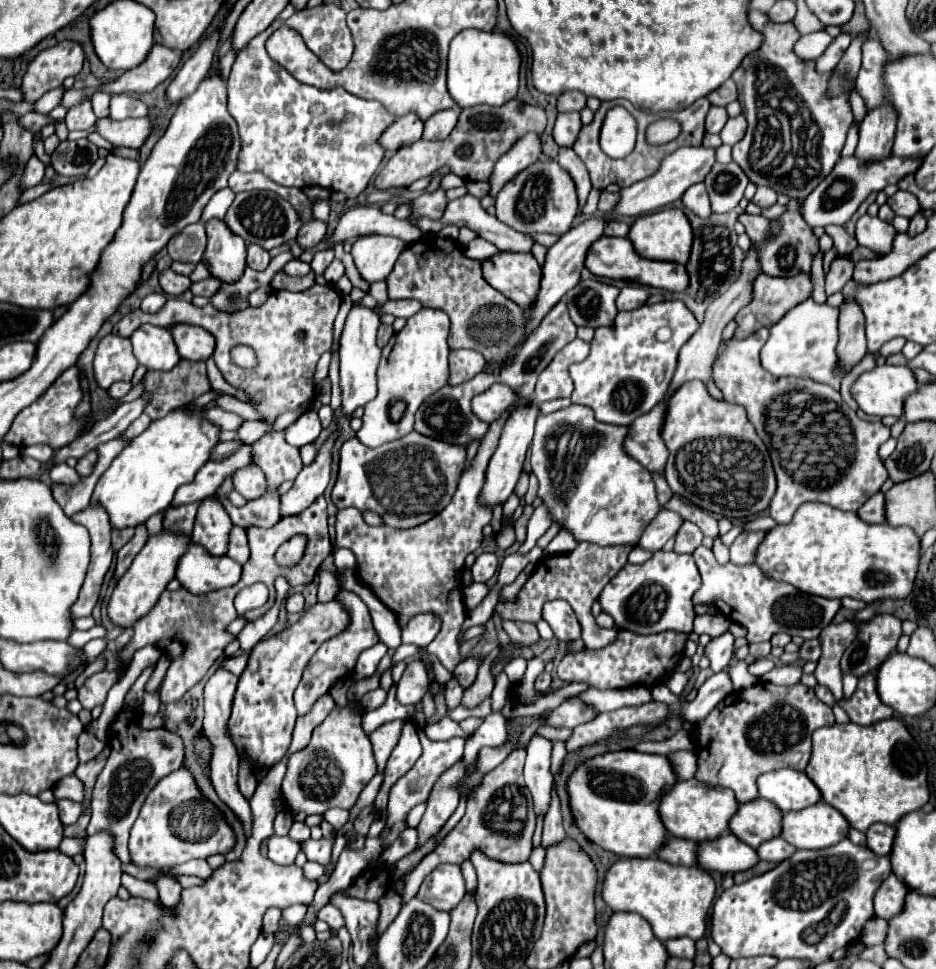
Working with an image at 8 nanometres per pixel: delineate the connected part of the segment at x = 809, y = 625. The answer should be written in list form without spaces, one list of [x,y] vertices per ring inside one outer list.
[[[700,545],[694,551],[694,559],[702,575],[702,587],[694,593],[692,601],[714,605],[730,621],[744,625],[748,629],[748,635],[746,635],[748,643],[770,641],[770,637],[776,633],[788,633],[792,637],[800,635],[802,639],[814,639],[820,635],[820,631],[832,621],[832,617],[840,609],[840,599],[806,595],[788,583],[780,583],[762,575],[762,571],[754,563],[718,565],[718,561],[714,559],[714,553],[706,549],[704,545]]]

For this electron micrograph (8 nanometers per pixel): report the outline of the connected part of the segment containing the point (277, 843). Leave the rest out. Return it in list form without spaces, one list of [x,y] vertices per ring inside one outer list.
[[[270,837],[268,841],[268,857],[278,865],[294,863],[298,851],[300,851],[300,843],[292,841],[290,837]]]

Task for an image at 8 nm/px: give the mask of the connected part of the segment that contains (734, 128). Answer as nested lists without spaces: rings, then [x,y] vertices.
[[[738,115],[734,119],[728,119],[724,129],[720,131],[720,139],[726,145],[734,145],[738,139],[742,139],[744,131],[746,131],[746,119],[742,115]]]

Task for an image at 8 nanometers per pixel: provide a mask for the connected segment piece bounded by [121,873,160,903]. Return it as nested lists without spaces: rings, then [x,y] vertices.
[[[124,873],[121,877],[121,885],[130,892],[131,896],[160,902],[158,890],[152,883],[142,882],[140,879]]]

